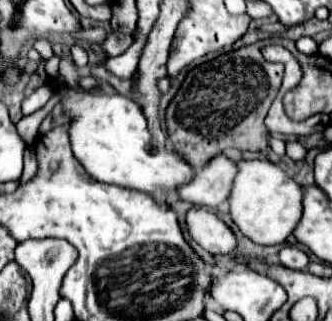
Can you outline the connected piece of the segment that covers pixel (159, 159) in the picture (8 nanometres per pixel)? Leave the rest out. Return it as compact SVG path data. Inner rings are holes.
M67 86L61 88L61 94L65 112L71 116L71 148L75 158L95 180L119 184L123 188L153 196L157 192L177 192L179 186L189 184L189 180L195 176L189 162L169 144L163 150L153 148L147 118L131 98L121 94L81 94Z

